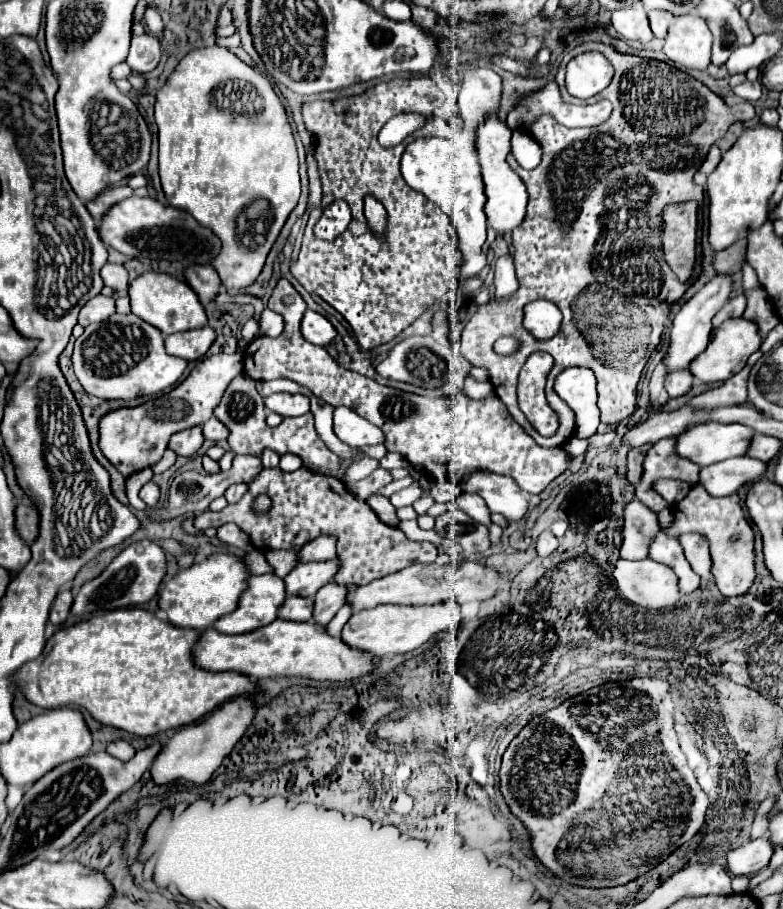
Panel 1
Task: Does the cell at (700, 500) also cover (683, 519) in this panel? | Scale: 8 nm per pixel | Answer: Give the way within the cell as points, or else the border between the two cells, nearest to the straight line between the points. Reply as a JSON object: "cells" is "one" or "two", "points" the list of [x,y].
{"cells":"one","points":[[686,524]]}

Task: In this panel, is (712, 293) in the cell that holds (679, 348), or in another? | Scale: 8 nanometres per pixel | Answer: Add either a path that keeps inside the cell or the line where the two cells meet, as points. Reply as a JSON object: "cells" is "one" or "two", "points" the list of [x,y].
{"cells":"one","points":[[692,318]]}

